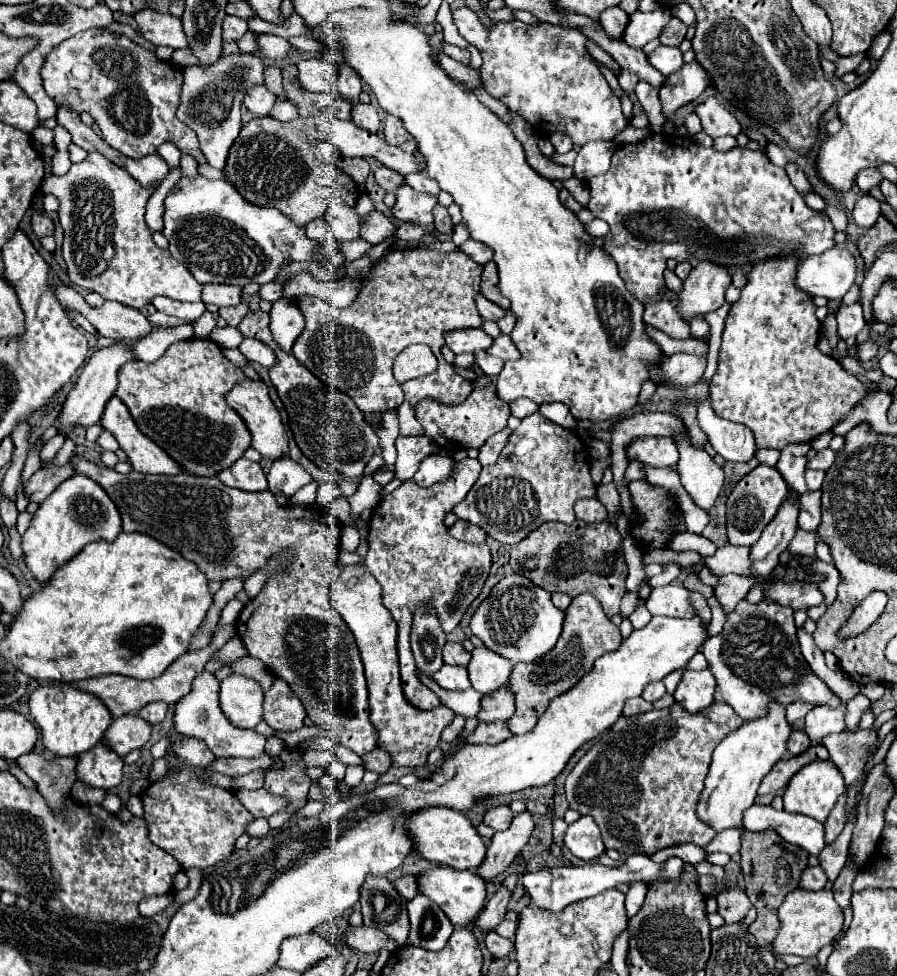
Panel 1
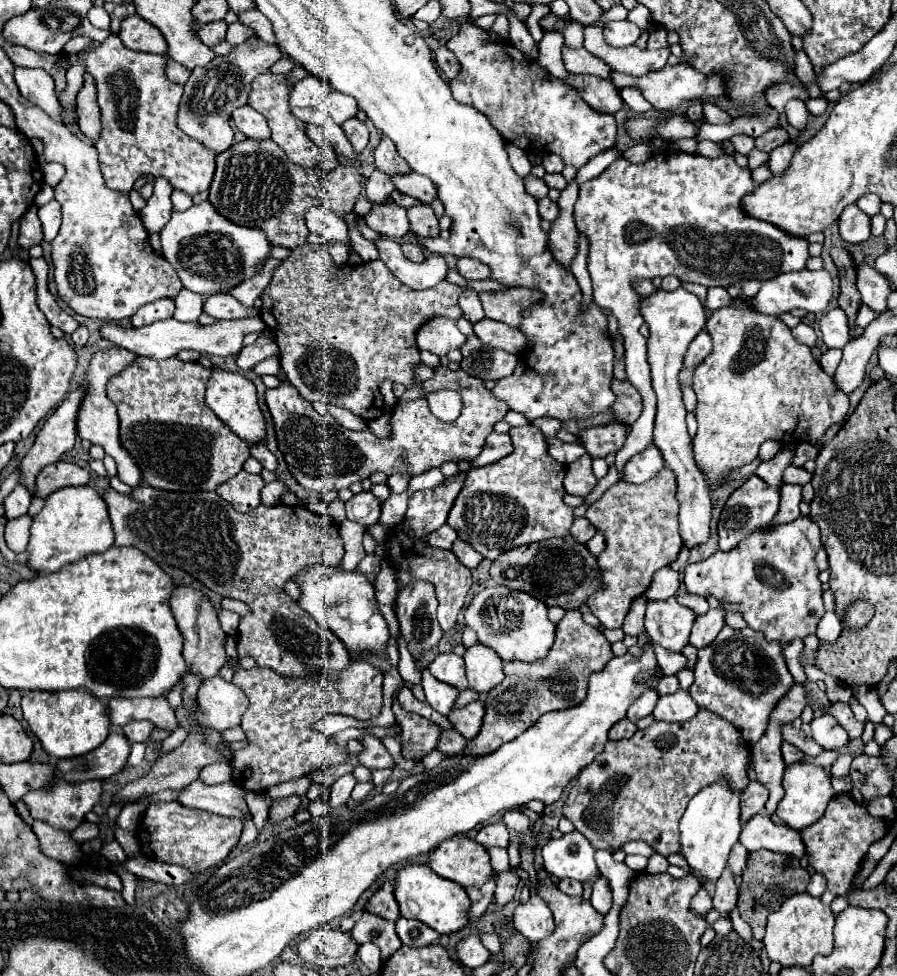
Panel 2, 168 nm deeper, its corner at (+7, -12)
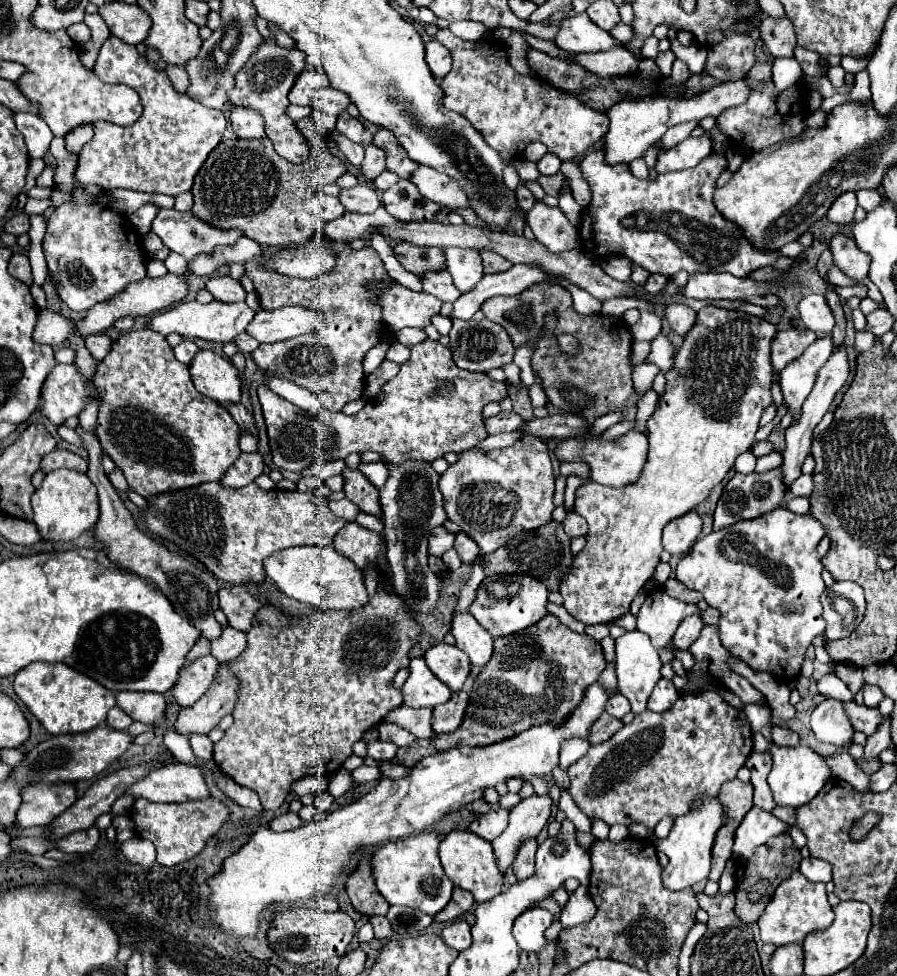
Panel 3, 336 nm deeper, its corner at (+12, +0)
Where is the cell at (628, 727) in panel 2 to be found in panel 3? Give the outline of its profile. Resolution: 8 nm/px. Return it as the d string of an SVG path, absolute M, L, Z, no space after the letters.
M603 715L603 717L597 719L597 723L593 723L589 743L591 743L591 745L603 743L603 741L607 741L611 735L615 735L621 727L623 727L623 721L621 721L621 719L615 719L615 717L611 717L611 715Z

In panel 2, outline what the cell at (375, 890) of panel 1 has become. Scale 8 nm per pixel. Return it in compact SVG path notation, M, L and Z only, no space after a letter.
M364 913L354 929L352 929L352 937L362 945L366 941L372 941L380 947L382 951L382 959L388 959L392 953L396 953L400 949L400 939L394 931L394 923L392 921L386 921L386 919L380 919L380 917L374 917L374 915L368 915Z

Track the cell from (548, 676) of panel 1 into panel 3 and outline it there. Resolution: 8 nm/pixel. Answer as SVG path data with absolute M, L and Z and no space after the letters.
M547 615L541 619L541 623L535 623L527 627L527 631L519 631L509 637L495 639L495 651L487 667L481 669L481 673L475 679L473 691L469 693L469 707L465 711L465 719L461 727L453 733L435 735L431 739L431 745L439 751L453 749L457 745L491 745L501 739L507 739L511 735L517 735L533 725L541 725L545 721L561 723L583 699L585 689L595 683L605 669L605 657L601 643L595 641L589 635L579 635L571 631L567 625L563 625L555 615Z

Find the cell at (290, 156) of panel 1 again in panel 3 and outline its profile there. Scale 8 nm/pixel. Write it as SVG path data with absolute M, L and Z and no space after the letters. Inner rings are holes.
M311 117L299 119L297 127L311 143L311 157L303 165L293 165L291 161L277 155L267 137L251 141L221 141L219 147L211 151L195 177L191 189L195 197L195 215L221 229L241 229L245 237L261 243L263 249L267 249L269 245L293 247L299 243L307 243L309 237L321 236L325 222L321 217L318 219L311 211L307 211L305 199L321 191L321 187L325 187L327 183L337 183L337 179L347 173L347 165L339 157L331 155L329 141L323 139L319 131L315 131L315 123L311 123ZM301 201L304 213L299 216L300 227L297 227L297 219L291 219L291 211L295 211L297 203Z

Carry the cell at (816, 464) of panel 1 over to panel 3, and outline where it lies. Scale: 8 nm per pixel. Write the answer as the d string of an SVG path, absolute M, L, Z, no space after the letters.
M769 453L769 455L765 455L765 457L759 457L759 459L757 459L757 467L755 467L755 471L757 471L757 473L771 471L771 469L779 467L779 465L781 465L781 461L783 461L783 455L781 455L781 453Z

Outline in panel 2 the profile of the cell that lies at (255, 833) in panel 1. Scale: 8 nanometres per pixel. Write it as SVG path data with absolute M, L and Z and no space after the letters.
M246 793L244 799L246 799L246 803L248 803L248 811L250 811L256 827L262 829L266 817L268 817L268 813L270 813L272 799L268 797L268 793Z

